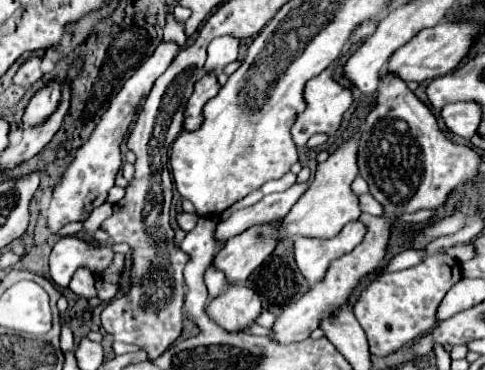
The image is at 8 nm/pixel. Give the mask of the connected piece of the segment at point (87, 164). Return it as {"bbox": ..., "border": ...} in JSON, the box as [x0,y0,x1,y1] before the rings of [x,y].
{"bbox":[47,43,181,233],"border":[[[161,43],[155,49],[155,53],[151,55],[151,59],[147,59],[135,71],[135,75],[131,79],[127,79],[123,89],[117,93],[111,107],[105,111],[105,115],[97,123],[93,135],[77,151],[73,163],[65,171],[65,175],[63,175],[61,183],[57,185],[57,189],[53,191],[51,203],[47,207],[47,225],[49,225],[51,233],[57,233],[63,225],[67,225],[71,221],[85,221],[95,207],[99,207],[101,203],[107,201],[107,193],[115,185],[117,171],[121,169],[121,151],[119,151],[119,147],[121,147],[121,143],[123,143],[123,139],[125,139],[125,135],[129,131],[129,125],[135,119],[137,111],[143,107],[143,101],[147,99],[149,91],[153,89],[155,79],[171,65],[171,61],[175,59],[175,55],[179,51],[181,51],[181,47],[175,45],[175,43]]]}

